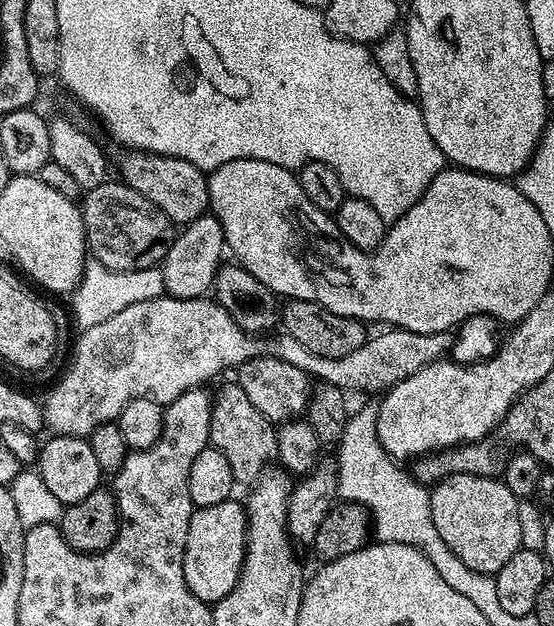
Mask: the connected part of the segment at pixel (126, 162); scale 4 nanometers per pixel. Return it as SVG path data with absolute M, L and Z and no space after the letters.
M126 150L123 153L118 160L118 172L122 175L119 176L121 183L136 190L136 194L144 194L144 198L148 198L152 206L164 210L164 214L174 221L175 225L189 226L209 209L207 173L192 166L192 162L141 150Z

